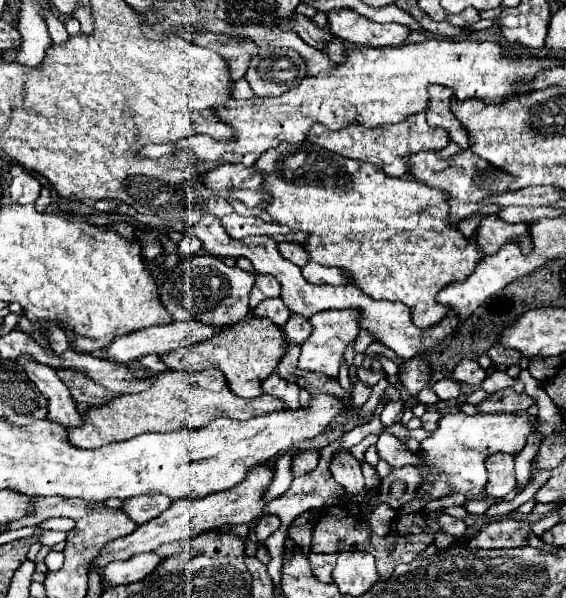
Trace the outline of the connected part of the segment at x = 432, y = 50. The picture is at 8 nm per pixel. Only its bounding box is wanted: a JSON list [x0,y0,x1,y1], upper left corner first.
[138,40,550,174]

